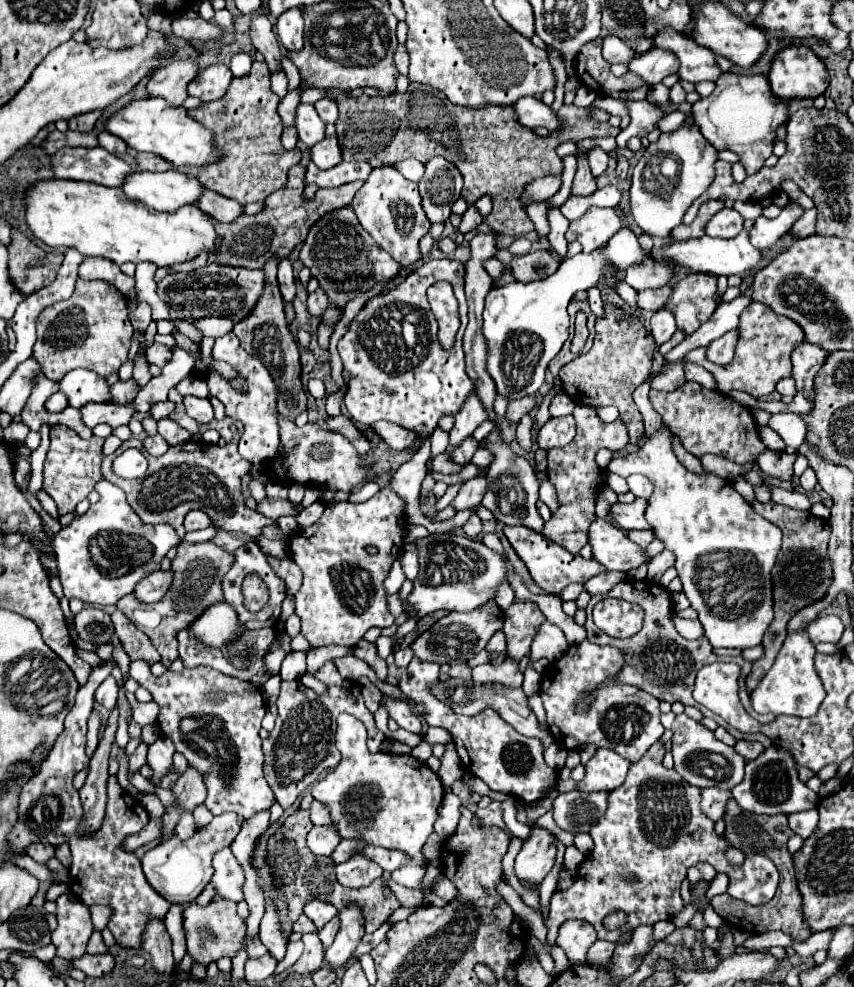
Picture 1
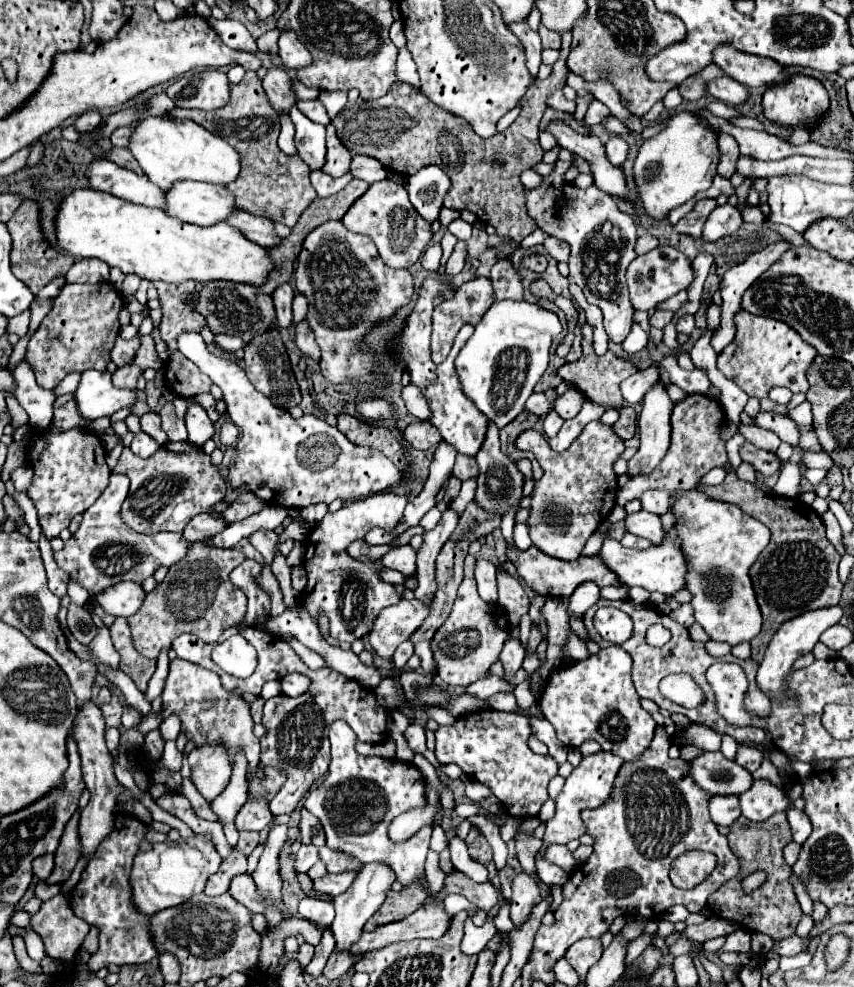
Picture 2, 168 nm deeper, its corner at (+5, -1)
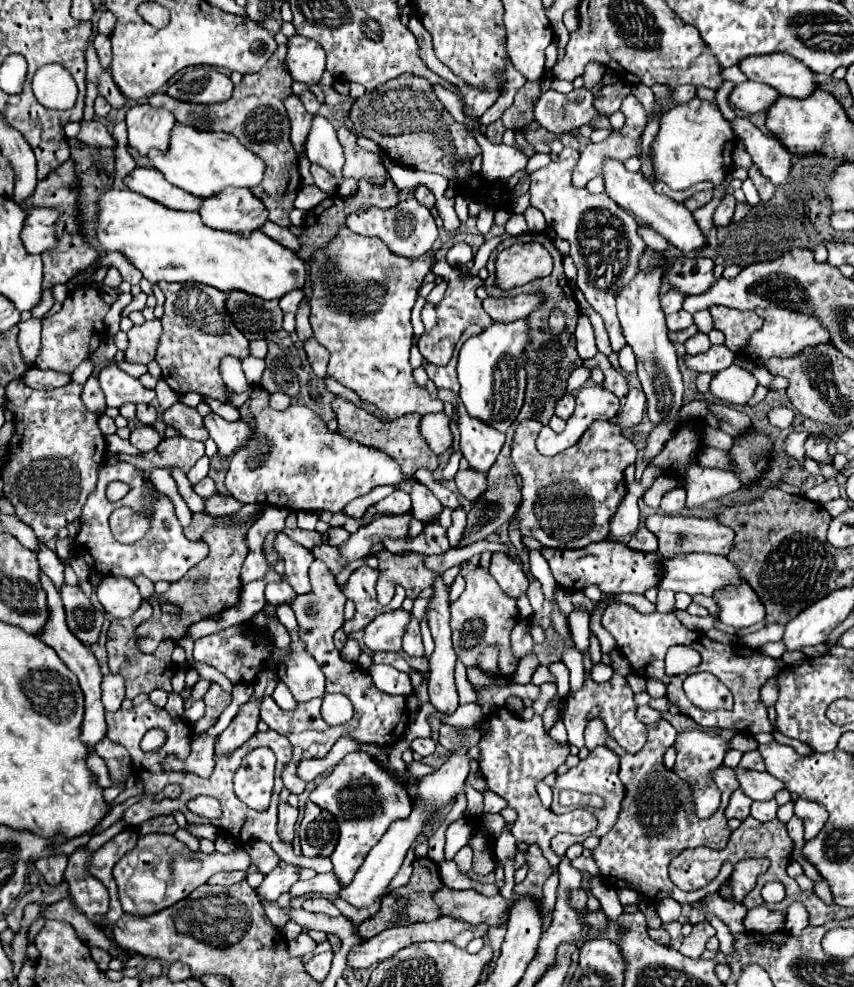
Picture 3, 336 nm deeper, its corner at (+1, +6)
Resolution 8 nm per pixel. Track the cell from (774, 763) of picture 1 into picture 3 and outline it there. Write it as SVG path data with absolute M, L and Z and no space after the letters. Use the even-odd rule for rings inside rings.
M765 800L765 802L753 802L751 806L751 816L757 818L759 822L767 822L773 820L777 816L777 800Z

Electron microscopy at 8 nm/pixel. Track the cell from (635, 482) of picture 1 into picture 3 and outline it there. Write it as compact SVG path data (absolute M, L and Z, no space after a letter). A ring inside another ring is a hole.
M675 488L665 492L665 496L661 498L661 510L665 514L679 514L685 506L685 488Z

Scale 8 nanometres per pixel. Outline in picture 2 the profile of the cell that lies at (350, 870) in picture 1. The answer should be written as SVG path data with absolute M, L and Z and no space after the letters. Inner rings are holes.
M345 871L345 873L339 873L339 875L329 875L327 873L327 875L323 875L323 877L313 881L313 889L317 893L325 893L329 897L337 897L343 891L347 891L353 881L355 881L355 871Z

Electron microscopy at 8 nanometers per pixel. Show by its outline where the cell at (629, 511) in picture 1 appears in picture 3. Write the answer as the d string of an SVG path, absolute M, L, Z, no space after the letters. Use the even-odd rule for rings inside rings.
M651 514L645 520L645 526L661 540L659 550L665 556L673 556L673 552L709 552L727 556L733 548L733 530L715 522L715 520L699 520L693 516L669 516L669 514Z

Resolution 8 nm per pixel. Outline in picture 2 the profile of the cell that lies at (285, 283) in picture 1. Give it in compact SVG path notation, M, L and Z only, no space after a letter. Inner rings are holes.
M283 283L273 293L273 301L275 301L275 309L277 309L277 325L281 329L287 329L291 325L291 301L293 301L293 297L295 297L295 291L289 283Z

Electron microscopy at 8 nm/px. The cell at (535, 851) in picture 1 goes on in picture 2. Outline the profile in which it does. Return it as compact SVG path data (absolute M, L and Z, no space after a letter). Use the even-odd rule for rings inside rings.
M519 873L513 879L513 895L511 895L511 921L515 923L515 927L521 927L527 921L527 917L531 915L533 907L539 901L541 895L539 895L537 879L527 873Z

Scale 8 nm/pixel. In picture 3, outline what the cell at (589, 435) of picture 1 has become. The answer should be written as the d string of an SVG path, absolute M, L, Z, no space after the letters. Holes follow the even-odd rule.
M521 420L511 442L511 456L517 472L523 478L523 502L519 506L521 518L521 534L533 536L543 546L549 548L585 548L591 542L605 540L609 534L609 520L615 514L619 502L627 494L623 470L635 462L637 448L635 444L621 432L621 428L609 420L595 420L587 432L579 438L577 444L563 450L557 456L543 456L535 448L537 434L543 424L539 420Z

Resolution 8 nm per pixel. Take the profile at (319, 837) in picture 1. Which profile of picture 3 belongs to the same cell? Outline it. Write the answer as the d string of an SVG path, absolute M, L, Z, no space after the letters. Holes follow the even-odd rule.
M279 862L279 866L265 876L261 886L257 888L261 896L267 896L267 900L277 900L281 894L289 892L291 886L299 880L301 866Z

